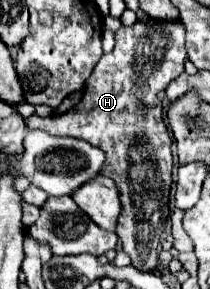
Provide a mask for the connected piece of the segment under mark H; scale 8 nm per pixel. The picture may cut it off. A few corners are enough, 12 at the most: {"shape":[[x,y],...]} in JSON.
{"shape":[[163,21],[115,33],[81,103],[27,127],[103,147],[131,265],[159,267],[183,73]]}

